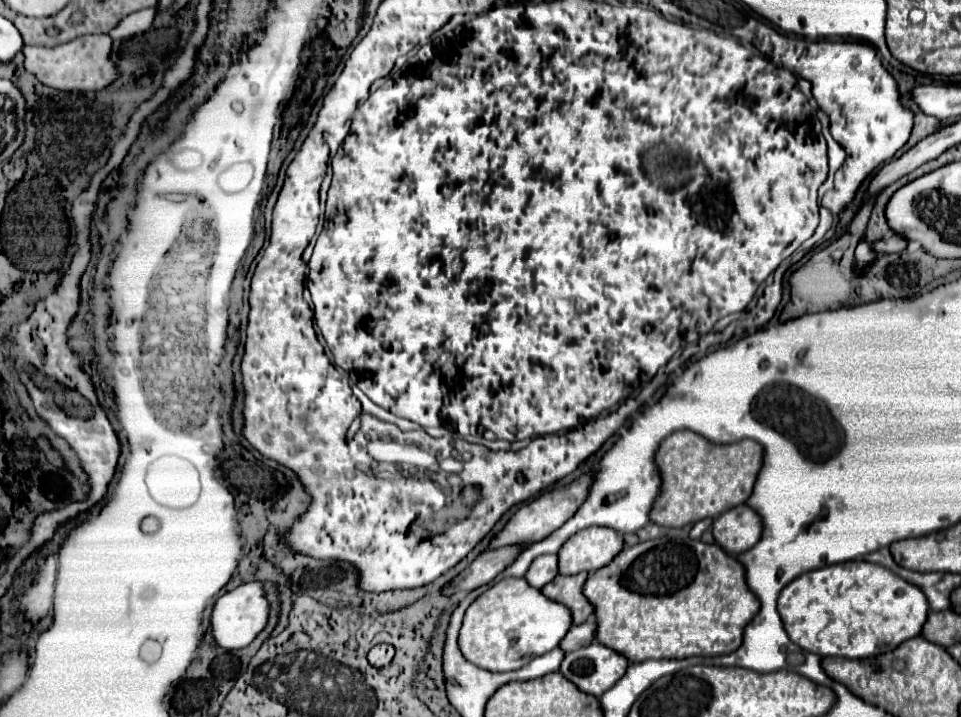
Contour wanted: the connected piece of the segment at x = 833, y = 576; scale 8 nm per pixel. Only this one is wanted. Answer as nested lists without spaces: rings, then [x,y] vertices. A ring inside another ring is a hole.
[[[850,560],[798,576],[780,592],[778,612],[790,640],[800,648],[818,656],[870,658],[920,636],[930,602],[916,584],[892,574],[892,570],[866,560]]]

